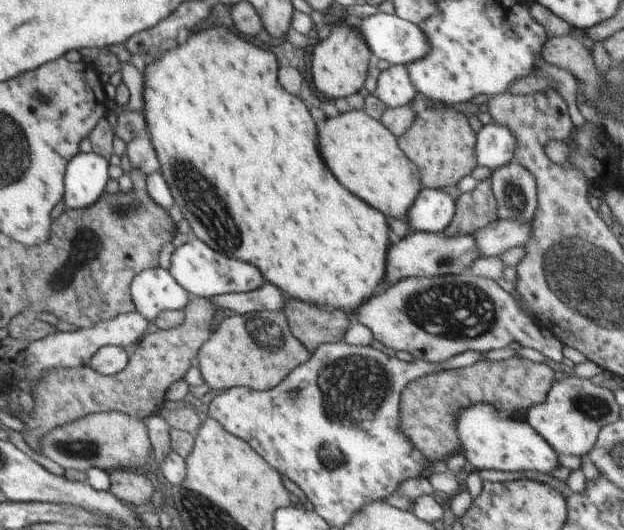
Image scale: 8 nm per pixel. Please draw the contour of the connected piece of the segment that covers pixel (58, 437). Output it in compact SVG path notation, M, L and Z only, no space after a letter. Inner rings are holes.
M121 411L92 413L52 429L45 436L46 458L64 469L86 471L98 467L107 472L120 468L136 470L146 463L148 454L152 452L146 424Z

